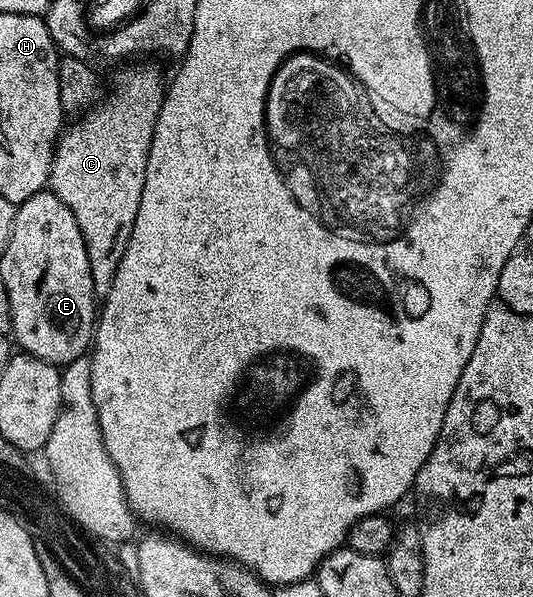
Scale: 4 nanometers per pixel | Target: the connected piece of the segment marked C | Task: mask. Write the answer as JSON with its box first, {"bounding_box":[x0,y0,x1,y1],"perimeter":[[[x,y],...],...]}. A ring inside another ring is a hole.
{"bounding_box":[48,62,167,295],"perimeter":[[[141,62],[138,66],[129,66],[113,78],[113,87],[108,87],[102,101],[90,106],[84,114],[64,127],[53,150],[53,163],[49,173],[48,189],[52,190],[67,208],[83,232],[87,248],[87,260],[91,264],[91,280],[98,295],[105,295],[119,272],[119,260],[127,252],[127,240],[131,240],[131,228],[135,224],[135,215],[139,212],[139,196],[143,196],[143,184],[147,176],[147,156],[151,140],[155,136],[155,124],[159,120],[159,108],[167,89],[167,78],[161,75],[157,66],[148,66]]]}

